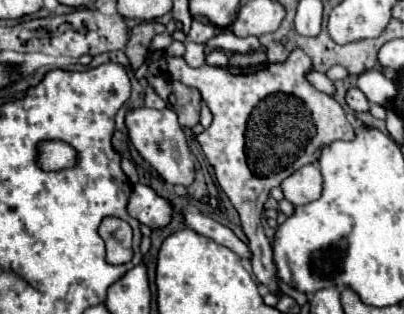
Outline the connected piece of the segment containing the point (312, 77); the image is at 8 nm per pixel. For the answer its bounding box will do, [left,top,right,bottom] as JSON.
[308,70,336,96]

